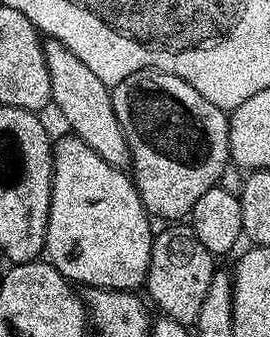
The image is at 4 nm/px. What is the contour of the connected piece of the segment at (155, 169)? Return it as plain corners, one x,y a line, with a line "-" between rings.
153,70
122,77
110,97
130,147
132,179
147,213
166,220
162,222
189,217
200,197
219,187
218,179
231,163
227,113
200,95
194,85

